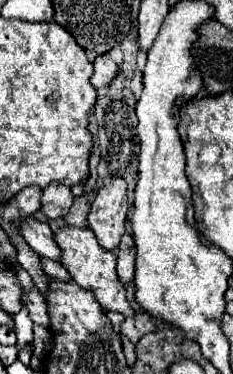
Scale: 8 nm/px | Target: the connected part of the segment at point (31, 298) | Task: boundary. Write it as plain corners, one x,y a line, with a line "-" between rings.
17,270
17,278
19,278
19,284
21,288
25,290
25,304
29,308
29,316
35,324
41,324
41,326
51,326
51,320
49,320
49,314
47,314
47,304
45,304
45,298
41,298
41,294
37,294
37,290
33,290
33,282
29,282
29,274
25,274
25,270

